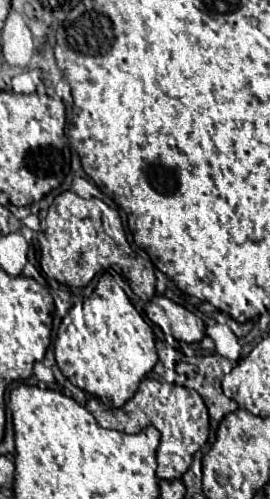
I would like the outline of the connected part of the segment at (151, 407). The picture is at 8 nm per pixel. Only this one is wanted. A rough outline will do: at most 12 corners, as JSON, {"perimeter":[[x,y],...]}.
{"perimeter":[[144,378],[122,408],[88,400],[104,428],[156,426],[162,480],[190,468],[208,440],[196,390]]}

